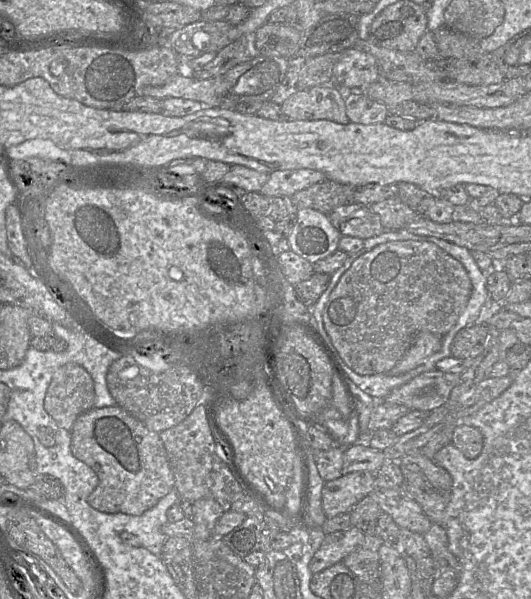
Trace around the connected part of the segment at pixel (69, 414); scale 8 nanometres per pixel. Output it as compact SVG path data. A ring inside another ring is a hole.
M68 363L54 372L44 408L61 428L71 432L78 416L94 408L94 398L90 374L82 366Z

